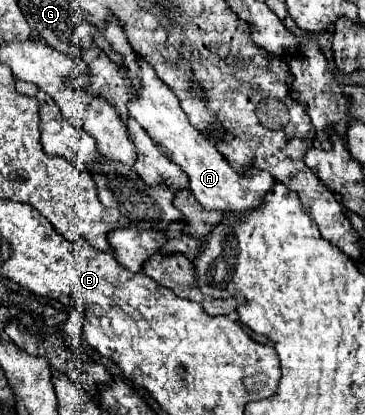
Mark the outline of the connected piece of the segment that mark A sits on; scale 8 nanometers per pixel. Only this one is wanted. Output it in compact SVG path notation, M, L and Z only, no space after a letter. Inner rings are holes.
M137 55L137 65L139 65L141 87L137 95L131 97L131 101L127 101L127 111L143 129L147 129L147 133L157 143L163 145L163 151L169 153L169 157L181 165L181 169L189 177L189 191L193 193L193 197L205 209L231 211L231 213L255 209L255 205L263 201L267 189L271 189L275 183L271 173L261 169L249 169L247 173L237 173L229 165L225 155L219 153L217 149L221 141L221 133L213 131L205 135L199 129L195 129L189 123L185 111L181 109L177 95L167 85L163 85L163 81L153 71L153 67L147 65L147 61L143 61L143 57L139 55Z

